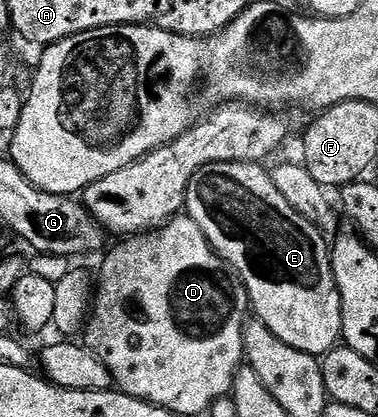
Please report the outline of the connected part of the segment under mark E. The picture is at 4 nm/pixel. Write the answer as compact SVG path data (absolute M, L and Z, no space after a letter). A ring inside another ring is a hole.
M255 162L206 165L191 177L190 187L186 191L184 210L189 218L195 221L195 225L199 225L199 229L203 229L207 241L217 250L218 255L236 271L241 279L241 284L245 287L245 292L249 294L252 314L256 318L263 320L267 325L267 329L271 329L271 333L275 333L275 337L279 337L279 341L283 341L308 355L324 357L326 353L338 346L341 339L341 298L339 297L339 289L335 285L335 273L331 269L331 261L329 260L331 247L326 236L321 234L318 227L311 221L307 221L307 217L303 217L303 213L291 209L291 201L287 201L287 197L283 197L283 193L279 193L279 189L275 189L272 174L268 170L264 171L265 169L262 164Z

